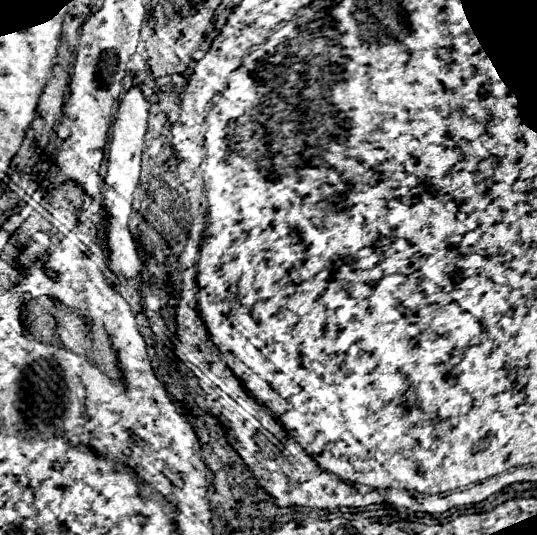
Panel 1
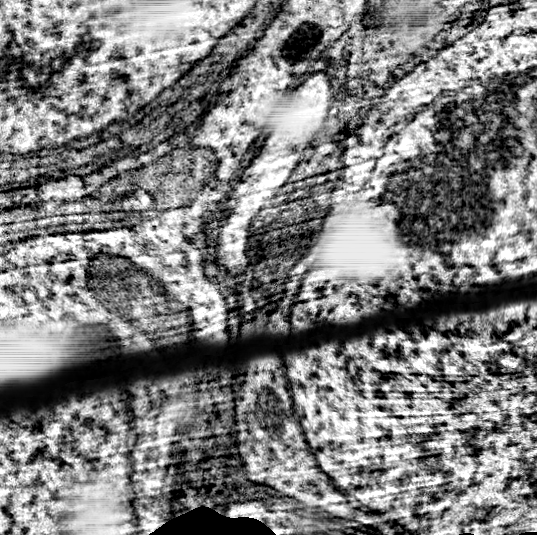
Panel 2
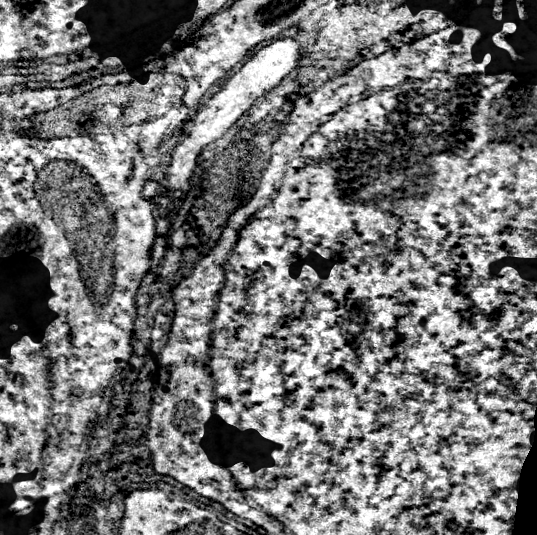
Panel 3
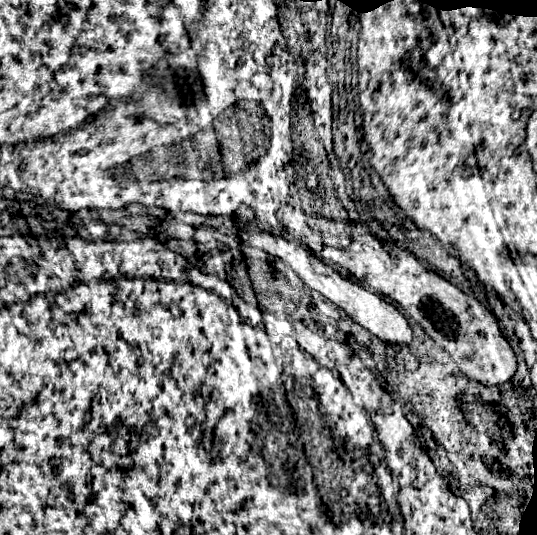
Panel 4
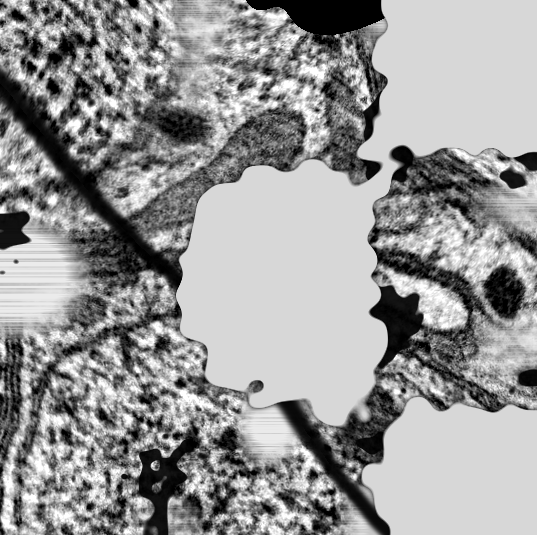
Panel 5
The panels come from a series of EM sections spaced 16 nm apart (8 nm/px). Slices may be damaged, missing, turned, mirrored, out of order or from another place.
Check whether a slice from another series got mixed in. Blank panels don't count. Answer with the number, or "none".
none

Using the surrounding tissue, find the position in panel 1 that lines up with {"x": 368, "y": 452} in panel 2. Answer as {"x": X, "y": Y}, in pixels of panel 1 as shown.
{"x": 357, "y": 436}

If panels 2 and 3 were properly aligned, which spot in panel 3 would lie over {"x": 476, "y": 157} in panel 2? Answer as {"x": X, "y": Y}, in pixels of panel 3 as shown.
{"x": 425, "y": 142}

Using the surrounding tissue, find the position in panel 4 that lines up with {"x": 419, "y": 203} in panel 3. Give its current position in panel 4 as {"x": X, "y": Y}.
{"x": 262, "y": 481}

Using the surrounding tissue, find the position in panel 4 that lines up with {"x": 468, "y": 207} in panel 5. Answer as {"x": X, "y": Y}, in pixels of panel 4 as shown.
{"x": 384, "y": 241}

